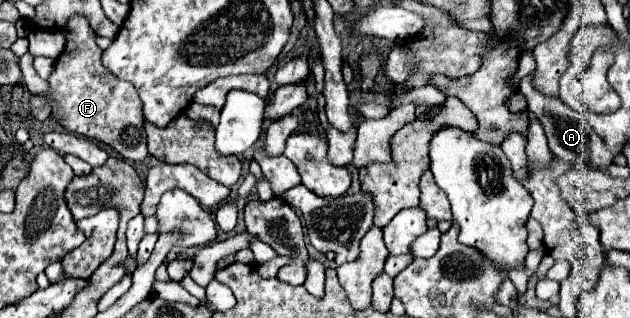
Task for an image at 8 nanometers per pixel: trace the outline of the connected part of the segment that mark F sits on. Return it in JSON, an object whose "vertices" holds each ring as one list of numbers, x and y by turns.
{"vertices":[[70,16,62,34,66,38,66,48,60,54,56,70,48,80,52,88,52,98,48,100,64,120,64,128,108,144,110,148,118,150,126,160,144,160,148,156,148,148,138,90,128,80,122,80,114,76,108,68,104,68,104,50,96,44,98,34,92,30,90,22,84,16]]}

